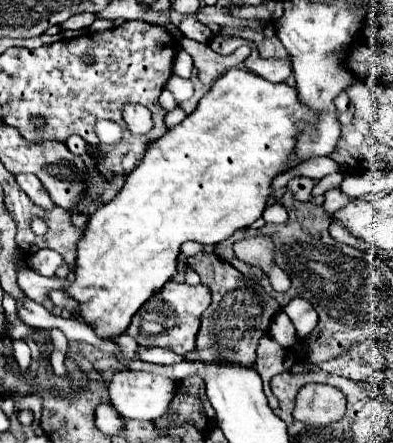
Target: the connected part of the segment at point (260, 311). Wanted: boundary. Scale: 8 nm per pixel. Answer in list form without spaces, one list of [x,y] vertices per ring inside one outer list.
[[[198,253],[190,257],[186,263],[200,275],[202,285],[210,289],[212,303],[202,315],[196,353],[186,355],[184,359],[204,359],[204,361],[230,359],[234,363],[254,367],[254,357],[256,357],[254,349],[258,345],[258,339],[268,333],[272,317],[280,311],[278,301],[272,299],[262,289],[262,285],[258,285],[256,281],[244,279],[238,269],[218,259],[214,253]]]

